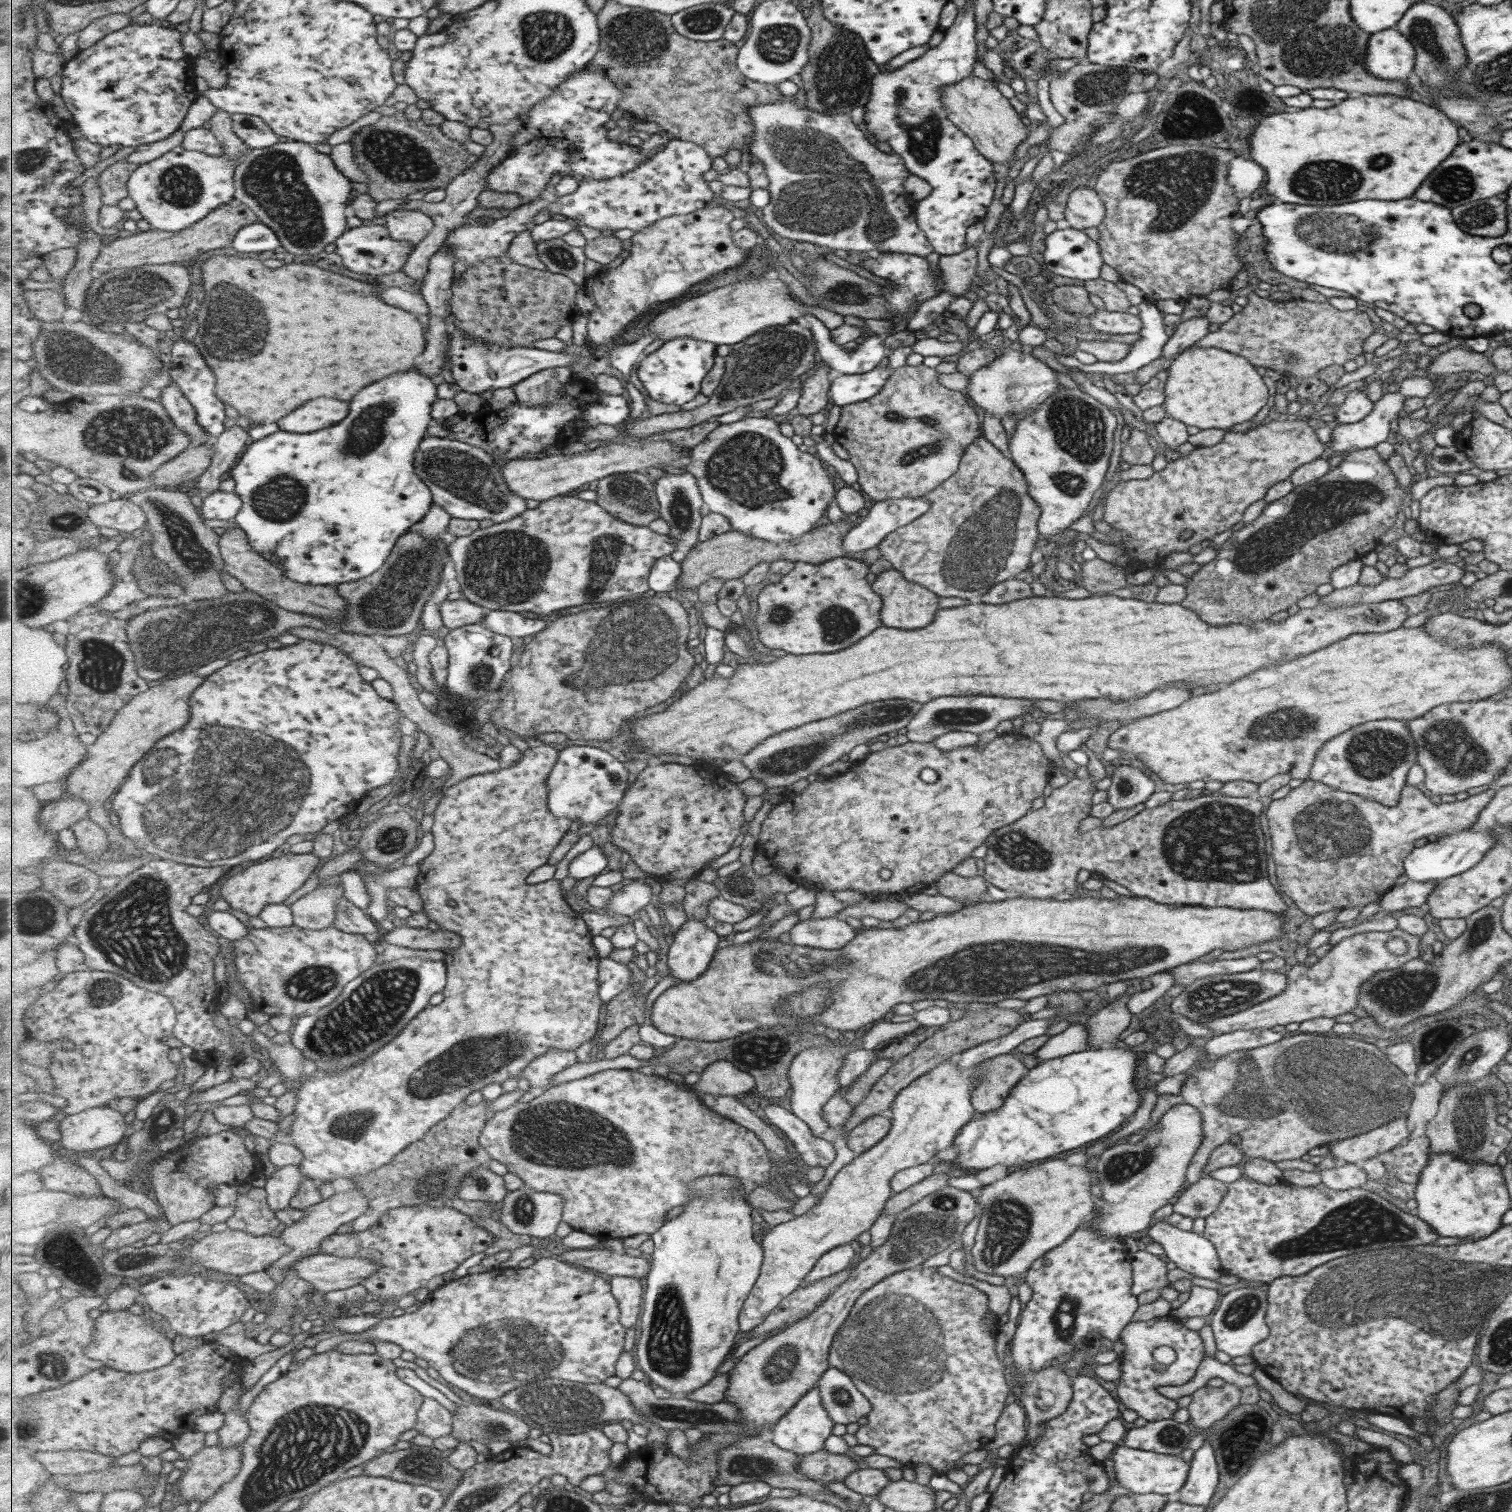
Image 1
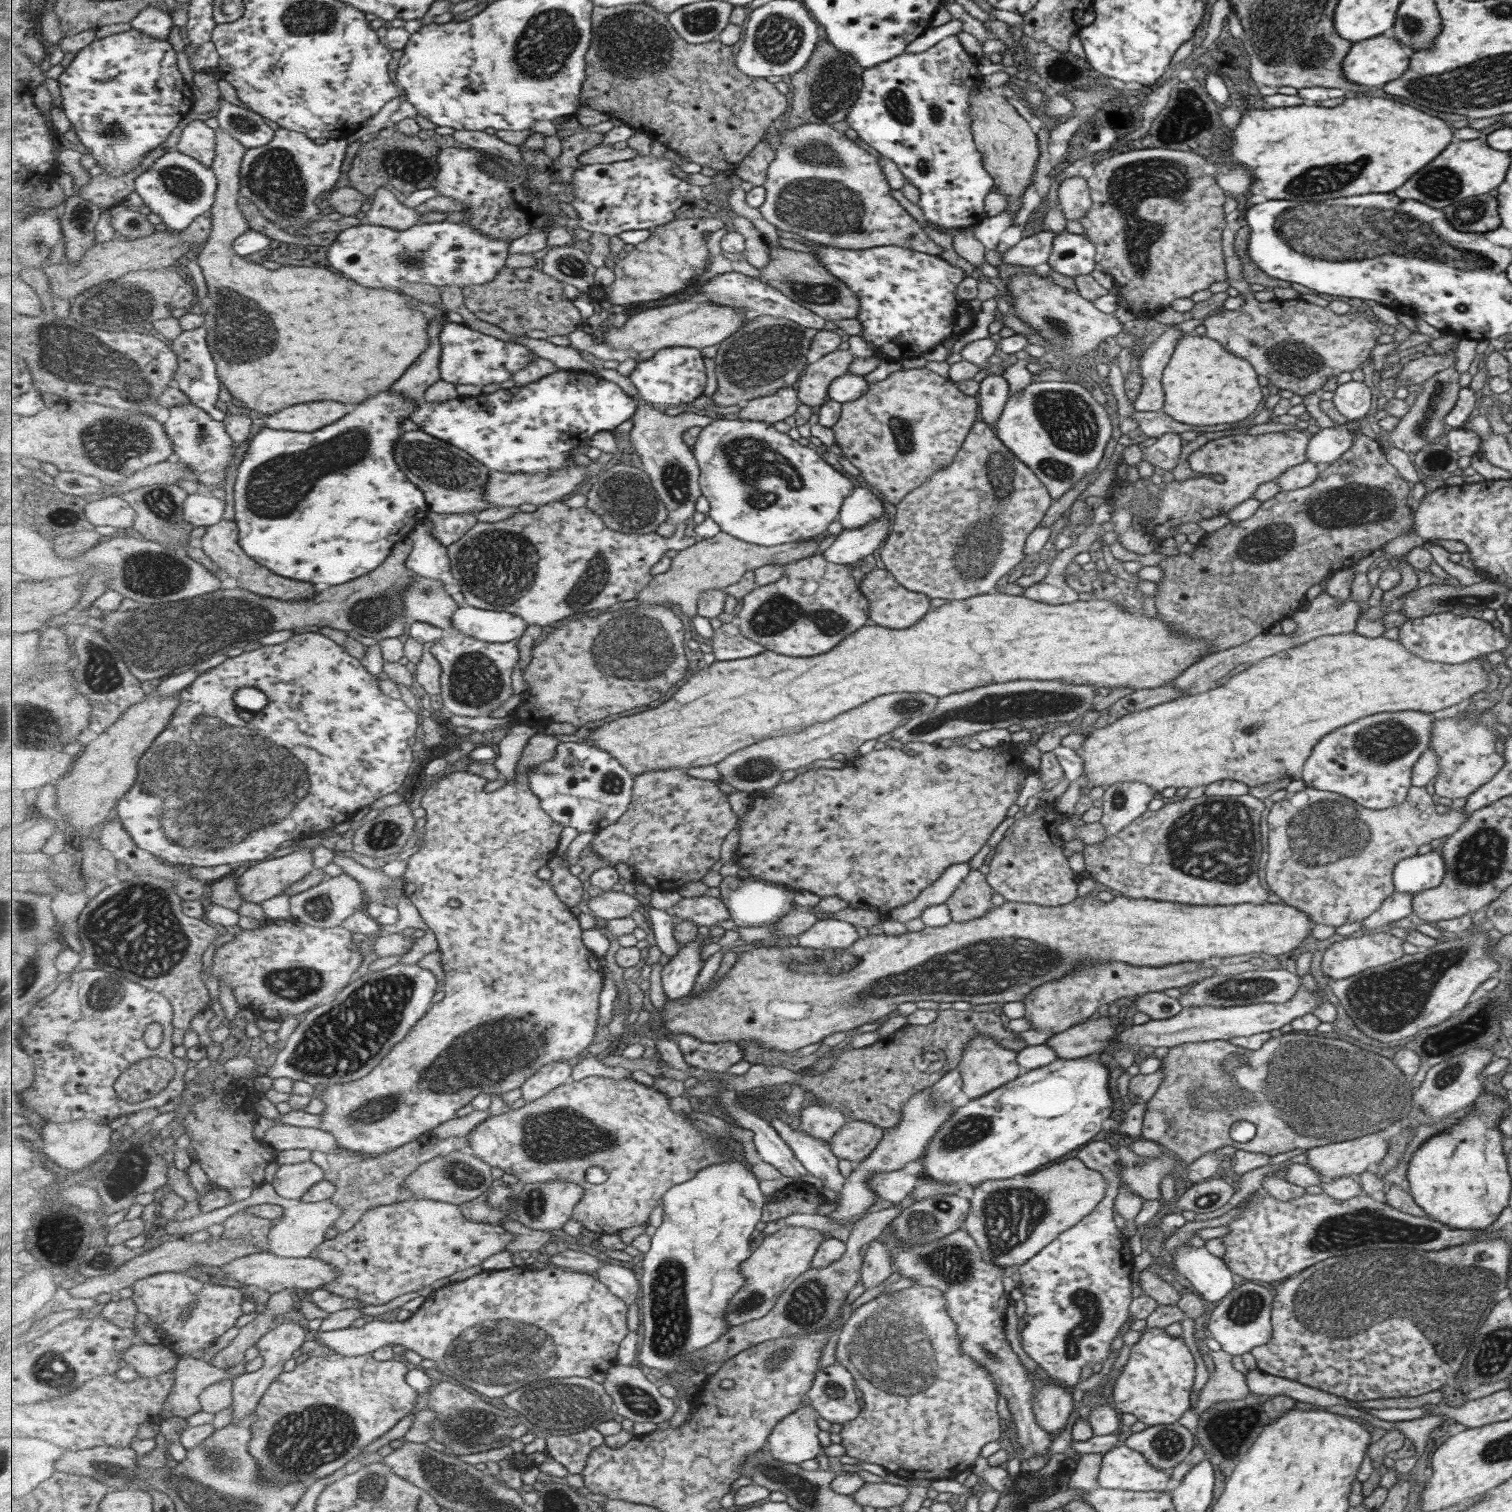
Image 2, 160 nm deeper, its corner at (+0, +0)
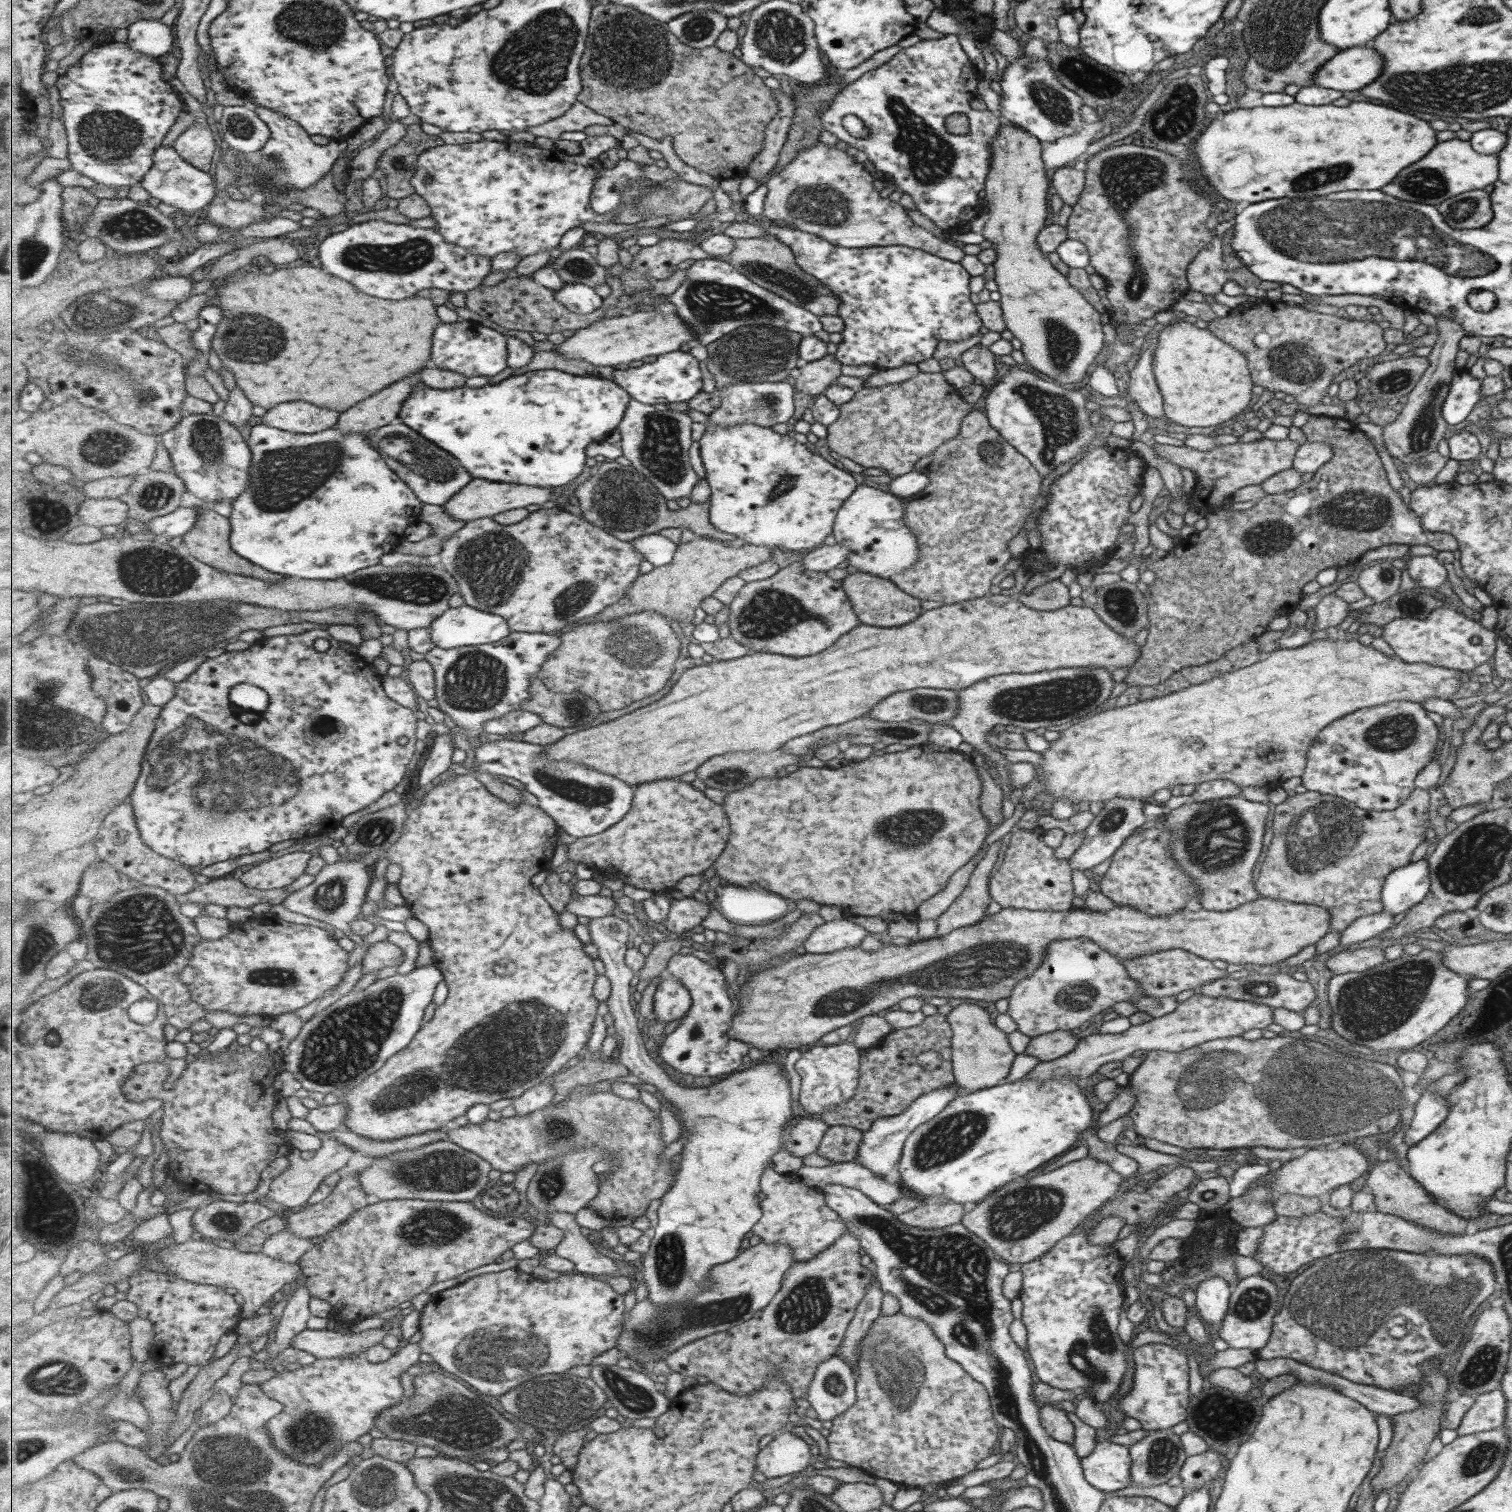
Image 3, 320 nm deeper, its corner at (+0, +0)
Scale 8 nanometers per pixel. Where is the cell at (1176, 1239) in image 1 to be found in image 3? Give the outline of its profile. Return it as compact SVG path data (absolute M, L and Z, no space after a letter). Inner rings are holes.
M1210 1276L1196 1286L1194 1293L1199 1318L1218 1330L1227 1312L1230 1286L1222 1278Z

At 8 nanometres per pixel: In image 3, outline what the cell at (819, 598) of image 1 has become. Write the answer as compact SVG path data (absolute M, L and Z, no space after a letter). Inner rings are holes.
M796 562L767 580L748 582L729 605L728 627L736 642L753 652L811 656L829 648L841 634L860 625L840 581Z

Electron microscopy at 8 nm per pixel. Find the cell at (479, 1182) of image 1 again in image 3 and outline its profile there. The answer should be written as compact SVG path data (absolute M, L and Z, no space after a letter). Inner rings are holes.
M435 1141L413 1150L378 1156L359 1175L364 1191L376 1201L419 1199L443 1202L469 1202L483 1195L489 1184L492 1164L478 1154L451 1142Z

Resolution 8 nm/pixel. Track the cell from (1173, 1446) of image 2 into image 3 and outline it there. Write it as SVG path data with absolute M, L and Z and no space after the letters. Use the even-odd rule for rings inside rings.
M1170 1429L1149 1431L1148 1435L1128 1448L1131 1458L1131 1485L1139 1488L1165 1484L1178 1472L1187 1456L1179 1435Z

